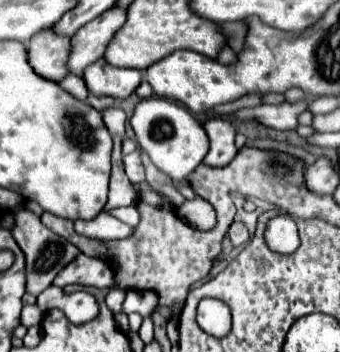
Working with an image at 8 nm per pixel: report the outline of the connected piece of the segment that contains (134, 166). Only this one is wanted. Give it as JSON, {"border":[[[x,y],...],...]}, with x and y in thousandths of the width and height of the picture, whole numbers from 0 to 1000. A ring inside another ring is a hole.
{"border":[[[394,429],[394,435],[365,446],[365,480],[388,523],[426,511],[426,483],[418,457],[412,457],[412,435],[406,429]]]}

